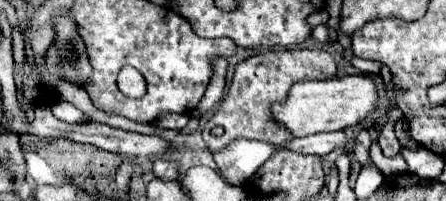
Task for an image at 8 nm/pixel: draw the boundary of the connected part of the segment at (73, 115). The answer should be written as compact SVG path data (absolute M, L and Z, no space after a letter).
M65 100L53 104L53 106L51 106L51 112L53 112L55 118L59 118L59 120L63 120L63 122L71 122L71 124L79 122L81 118L85 118L85 114L83 114L81 110L77 110L73 104L69 104L69 102L65 102Z

